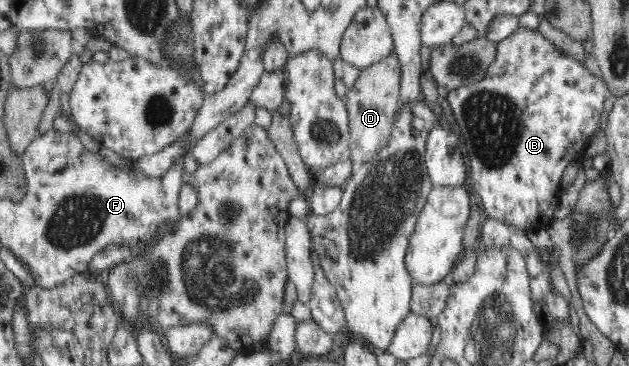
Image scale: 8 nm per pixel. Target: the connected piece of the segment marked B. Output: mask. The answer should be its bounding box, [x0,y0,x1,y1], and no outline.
[446,26,608,230]

